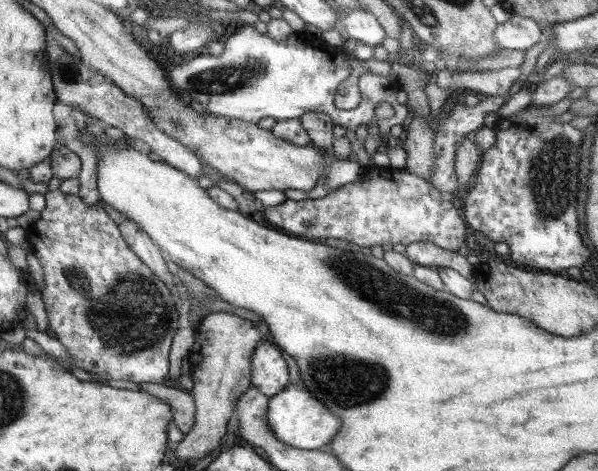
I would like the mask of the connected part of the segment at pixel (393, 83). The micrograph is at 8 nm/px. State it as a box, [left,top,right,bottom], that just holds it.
[168,25,413,136]

